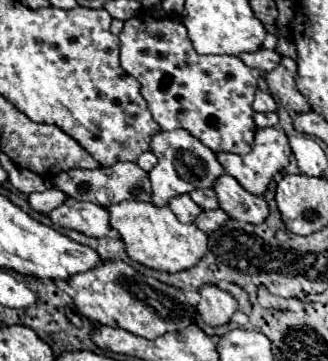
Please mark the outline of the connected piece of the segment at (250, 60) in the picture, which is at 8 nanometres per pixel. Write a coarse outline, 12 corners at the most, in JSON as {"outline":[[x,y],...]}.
{"outline":[[260,49],[240,57],[250,69],[272,71],[280,63],[276,51]]}

